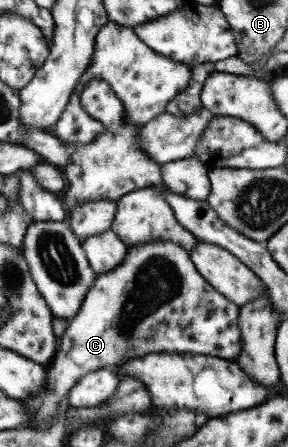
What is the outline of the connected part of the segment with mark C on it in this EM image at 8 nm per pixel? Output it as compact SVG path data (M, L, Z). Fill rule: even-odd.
M172 240L134 244L126 258L115 269L98 276L88 290L82 307L61 336L60 349L46 368L44 395L25 400L29 415L33 415L34 424L46 420L46 424L52 425L58 416L60 401L83 375L106 366L120 366L126 358L150 352L186 352L236 361L243 347L238 319L237 305L200 276L187 249Z

